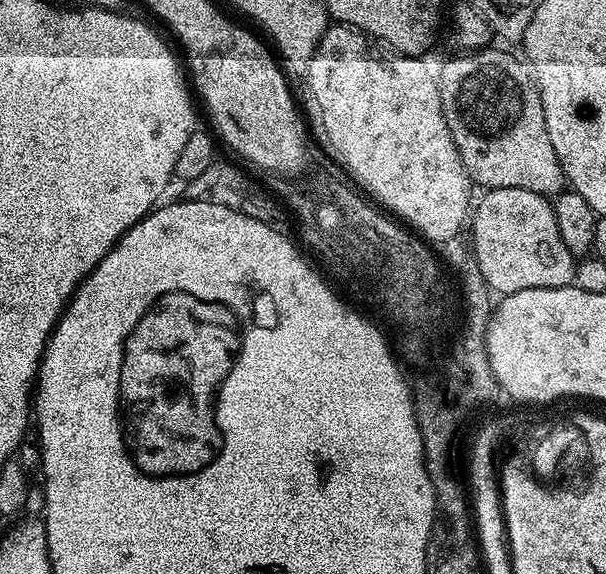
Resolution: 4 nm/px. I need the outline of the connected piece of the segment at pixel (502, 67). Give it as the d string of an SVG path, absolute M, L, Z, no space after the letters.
M482 48L472 52L458 53L458 58L449 58L439 70L439 96L441 97L441 107L443 116L447 120L447 128L451 128L451 140L455 140L455 148L461 157L463 168L469 173L470 183L481 185L485 190L498 190L499 188L527 188L527 192L541 194L547 199L566 189L567 183L565 173L561 167L559 156L555 156L555 147L551 144L551 135L547 133L547 124L543 116L543 100L537 91L537 84L533 81L530 67L526 65L520 57L516 58L513 54L508 54L505 50L493 50L494 48Z

